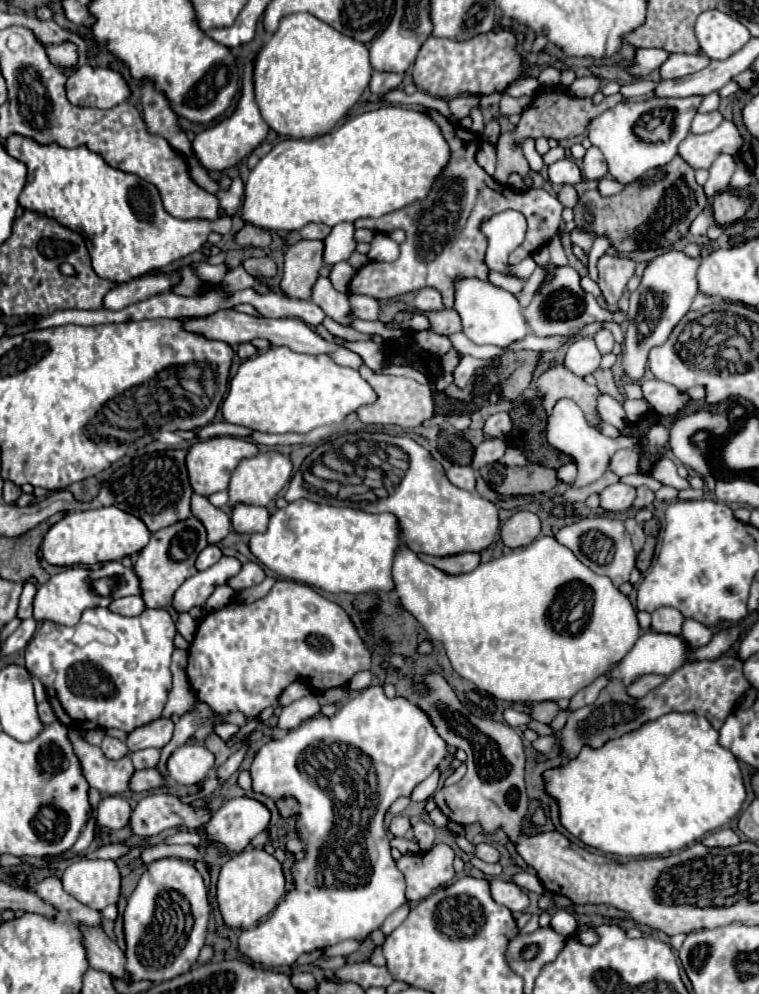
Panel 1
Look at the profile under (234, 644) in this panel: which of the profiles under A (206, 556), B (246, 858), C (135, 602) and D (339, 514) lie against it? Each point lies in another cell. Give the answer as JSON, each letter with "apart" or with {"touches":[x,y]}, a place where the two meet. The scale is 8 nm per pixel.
{"A":"apart","B":"apart","C":"apart","D":{"touches":[304,583]}}

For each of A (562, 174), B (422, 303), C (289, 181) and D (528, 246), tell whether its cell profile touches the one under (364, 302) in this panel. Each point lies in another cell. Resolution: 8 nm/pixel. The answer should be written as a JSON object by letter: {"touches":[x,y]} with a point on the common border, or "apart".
{"A":"apart","B":"apart","C":"apart","D":{"touches":[366,295]}}

